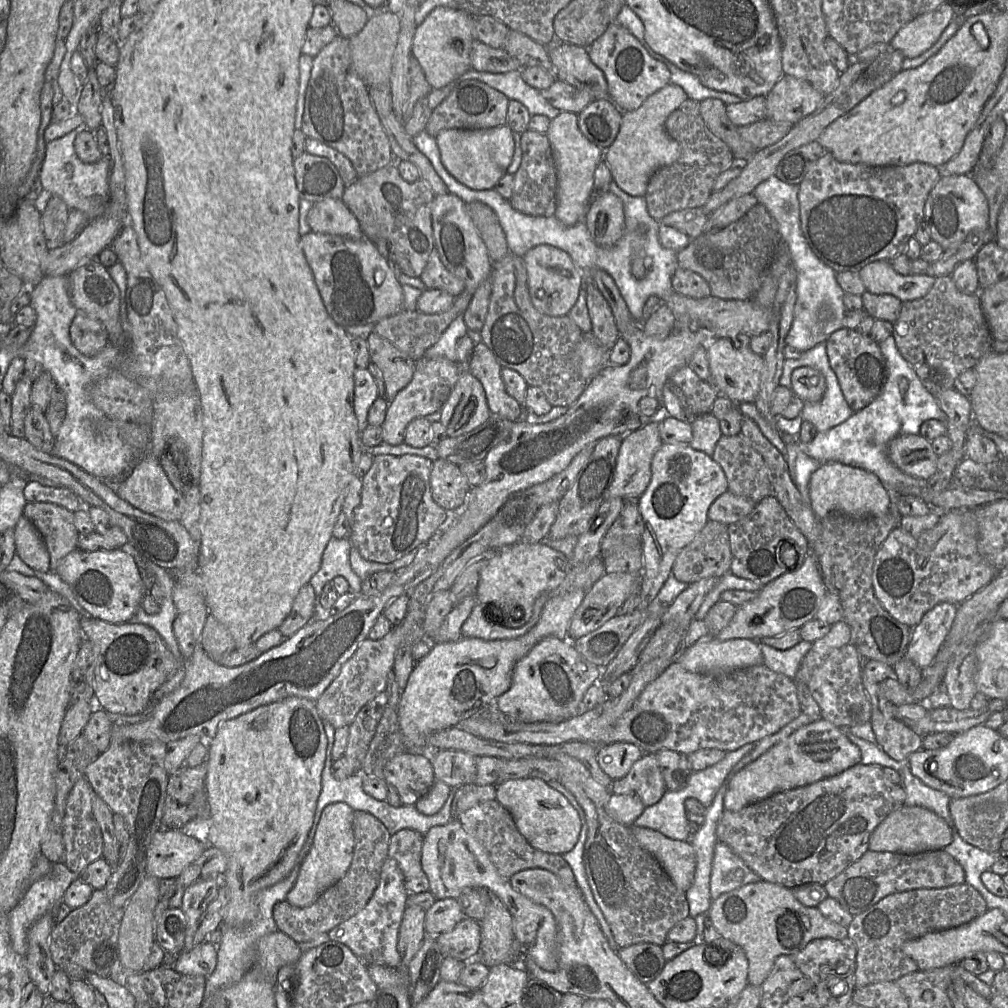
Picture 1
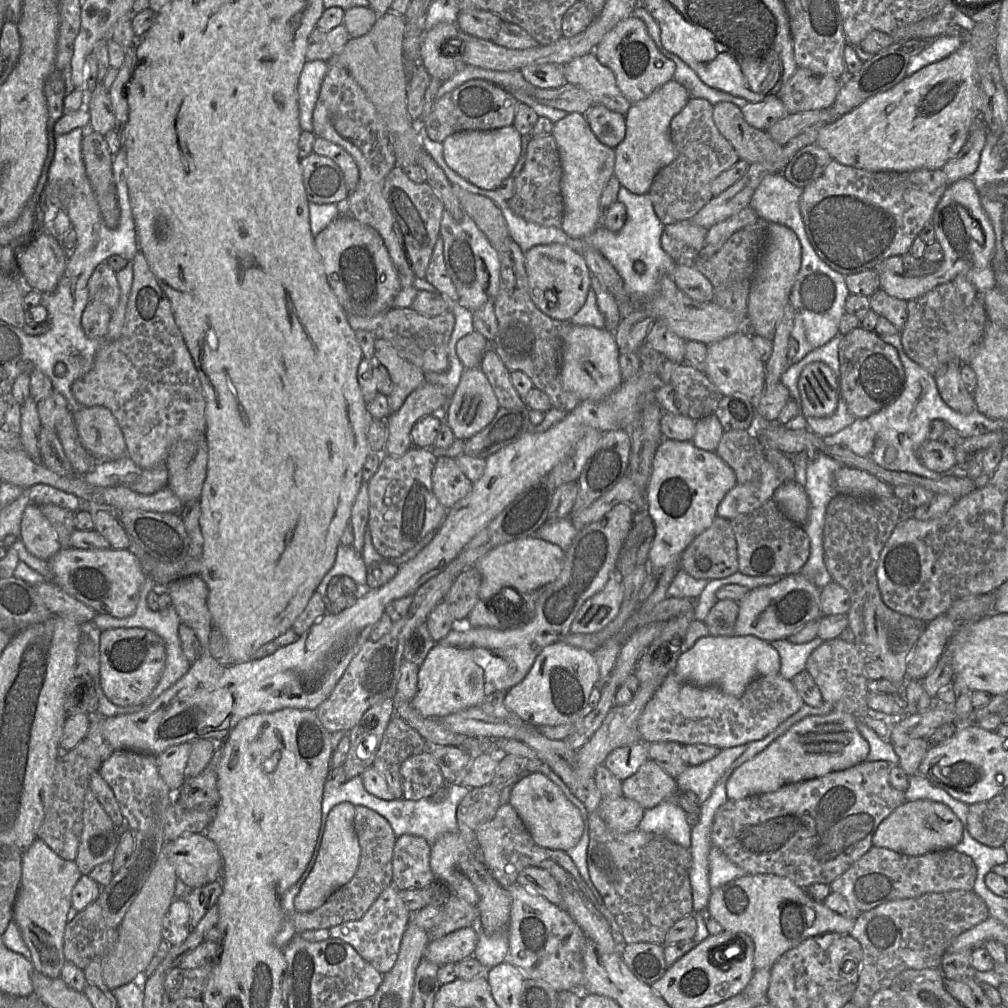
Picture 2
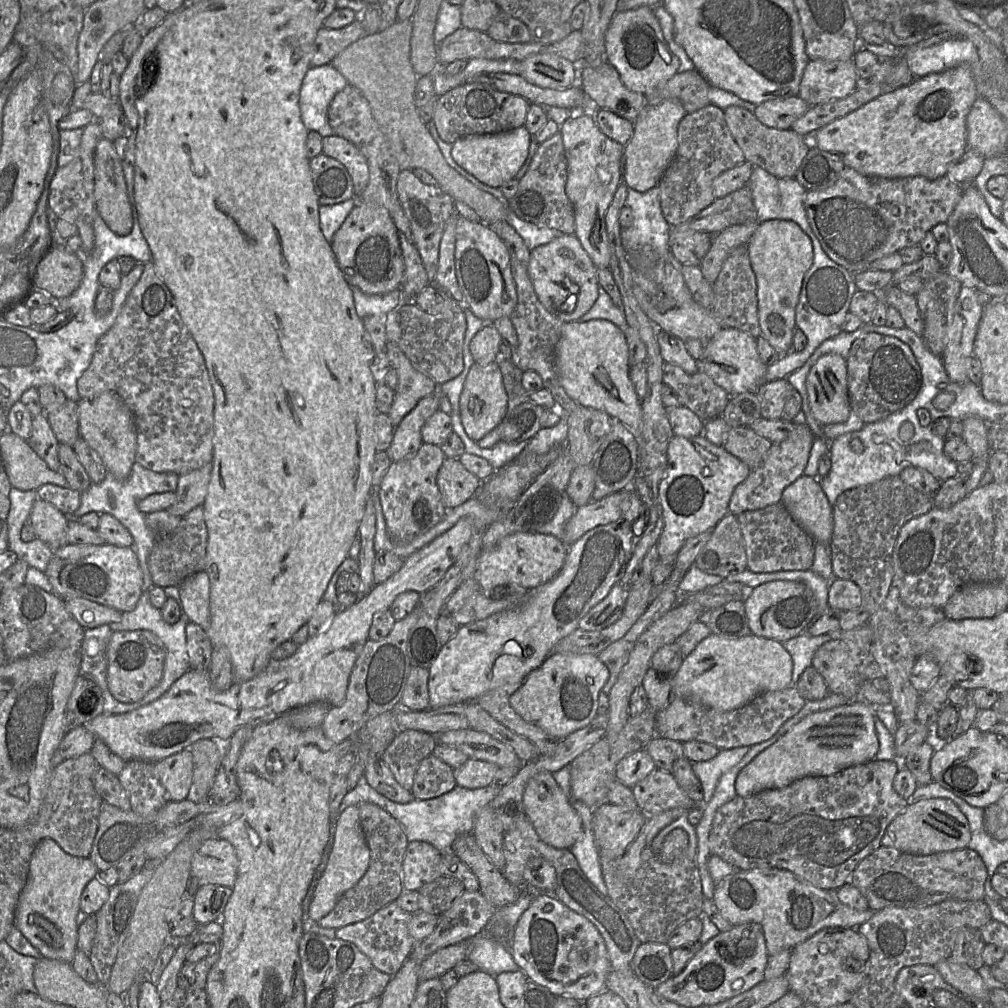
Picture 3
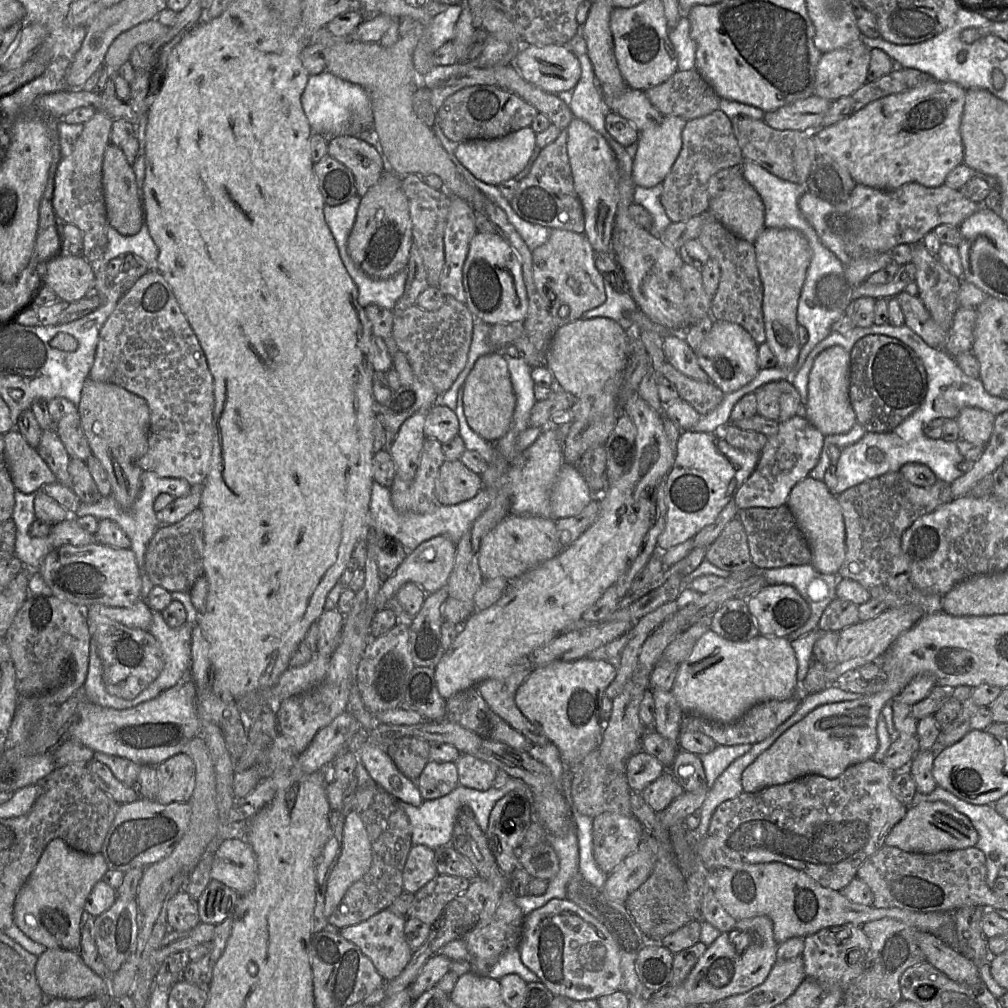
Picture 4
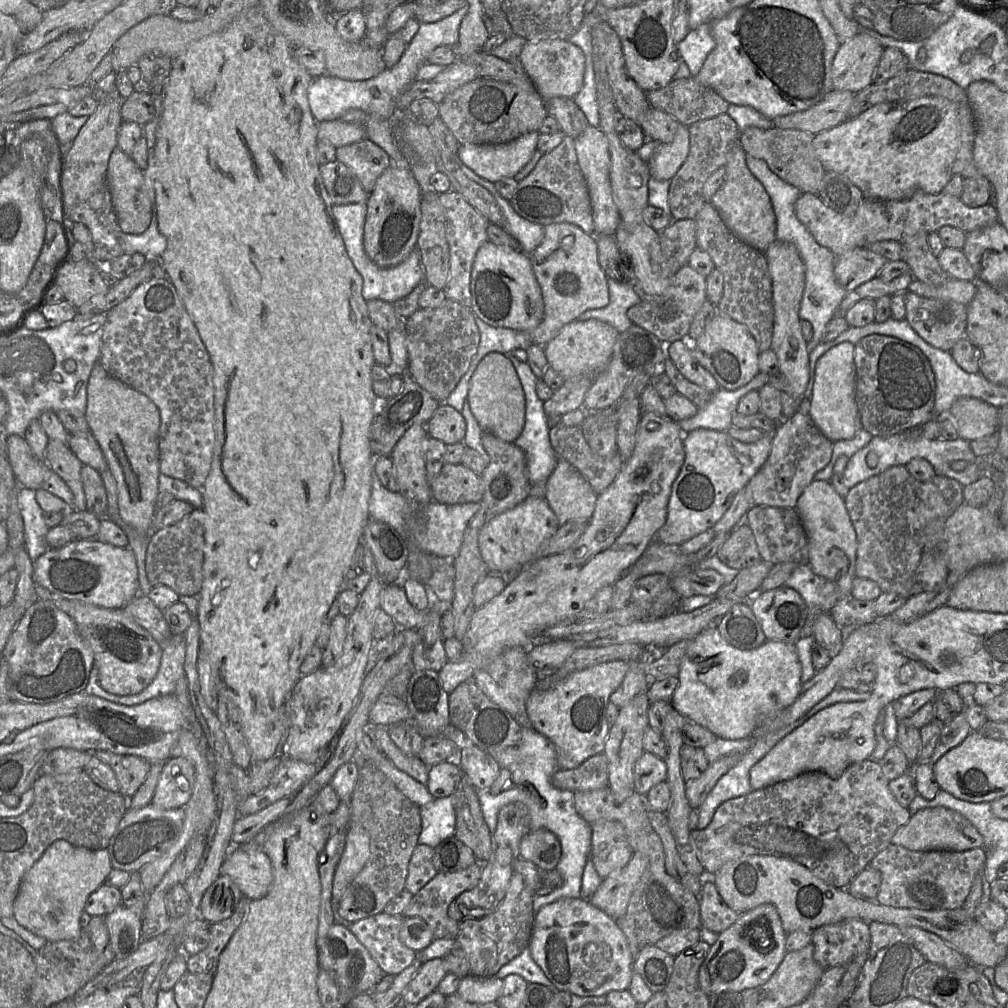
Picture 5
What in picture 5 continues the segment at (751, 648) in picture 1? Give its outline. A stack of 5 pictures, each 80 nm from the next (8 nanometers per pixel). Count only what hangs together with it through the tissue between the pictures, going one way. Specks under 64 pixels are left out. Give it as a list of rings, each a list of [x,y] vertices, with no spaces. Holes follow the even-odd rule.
[[[715,626],[701,631],[693,639],[682,658],[678,686],[671,705],[688,721],[700,724],[716,737],[742,739],[750,737],[762,721],[777,717],[793,704],[801,689],[801,664],[794,643],[766,640],[761,646],[742,650],[730,645]]]

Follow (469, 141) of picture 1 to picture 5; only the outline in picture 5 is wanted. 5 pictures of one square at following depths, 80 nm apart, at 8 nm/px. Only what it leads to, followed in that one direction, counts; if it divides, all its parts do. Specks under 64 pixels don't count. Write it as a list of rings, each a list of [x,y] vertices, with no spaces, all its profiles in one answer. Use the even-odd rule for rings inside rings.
[[[530,132],[505,144],[465,144],[458,148],[460,160],[481,178],[492,183],[514,178],[537,150],[539,132]]]

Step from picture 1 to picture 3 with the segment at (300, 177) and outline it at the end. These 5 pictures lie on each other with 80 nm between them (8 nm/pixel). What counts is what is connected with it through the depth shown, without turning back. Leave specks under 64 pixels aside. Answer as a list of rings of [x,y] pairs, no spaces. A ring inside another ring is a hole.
[[[319,154],[309,160],[309,167],[320,205],[334,205],[354,197],[351,176],[339,161]]]

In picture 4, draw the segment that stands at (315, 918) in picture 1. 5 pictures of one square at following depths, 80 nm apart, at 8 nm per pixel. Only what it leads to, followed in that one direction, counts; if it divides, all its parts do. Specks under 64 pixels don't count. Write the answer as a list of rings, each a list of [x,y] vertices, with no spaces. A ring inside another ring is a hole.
[[[380,787],[357,788],[352,810],[358,813],[367,830],[372,848],[372,862],[366,874],[349,887],[328,917],[328,923],[337,929],[365,921],[393,903],[403,892],[403,869],[413,846],[409,819],[400,802]]]

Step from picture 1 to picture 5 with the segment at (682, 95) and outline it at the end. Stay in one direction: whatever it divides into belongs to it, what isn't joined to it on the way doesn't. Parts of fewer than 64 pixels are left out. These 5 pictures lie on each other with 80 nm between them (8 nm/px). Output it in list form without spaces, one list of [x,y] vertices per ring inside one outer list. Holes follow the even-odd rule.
[[[680,125],[670,143],[661,143],[647,162],[651,178],[671,180],[686,160],[690,149],[689,130]]]

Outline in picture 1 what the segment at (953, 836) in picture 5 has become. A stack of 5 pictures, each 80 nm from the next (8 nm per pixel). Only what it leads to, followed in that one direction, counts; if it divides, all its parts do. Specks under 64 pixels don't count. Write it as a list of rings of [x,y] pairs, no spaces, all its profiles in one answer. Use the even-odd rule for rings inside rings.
[[[906,806],[890,813],[874,830],[869,840],[869,850],[917,854],[944,849],[953,840],[953,827],[935,812],[921,806]]]

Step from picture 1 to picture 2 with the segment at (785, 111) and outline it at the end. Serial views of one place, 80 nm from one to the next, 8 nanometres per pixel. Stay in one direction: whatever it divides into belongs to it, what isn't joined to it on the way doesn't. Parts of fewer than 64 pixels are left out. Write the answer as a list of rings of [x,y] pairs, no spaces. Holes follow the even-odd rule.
[[[798,68],[776,96],[783,102],[788,114],[826,109],[833,105],[842,80]]]

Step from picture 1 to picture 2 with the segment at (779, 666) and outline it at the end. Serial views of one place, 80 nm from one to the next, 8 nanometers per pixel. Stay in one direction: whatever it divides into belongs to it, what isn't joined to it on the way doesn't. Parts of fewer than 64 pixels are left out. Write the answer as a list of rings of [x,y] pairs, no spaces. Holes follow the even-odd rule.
[[[818,637],[802,644],[791,643],[788,639],[770,642],[780,656],[779,674],[791,681],[794,676],[806,669],[809,656],[824,642]]]

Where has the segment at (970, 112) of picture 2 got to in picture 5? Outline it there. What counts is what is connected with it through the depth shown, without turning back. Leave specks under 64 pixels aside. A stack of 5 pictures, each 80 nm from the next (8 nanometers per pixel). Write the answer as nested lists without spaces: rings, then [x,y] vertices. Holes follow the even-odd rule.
[[[938,96],[879,103],[853,119],[817,133],[812,146],[826,170],[847,177],[866,197],[903,200],[911,198],[917,191],[938,194],[952,177],[951,167],[959,150],[957,107],[952,101]]]

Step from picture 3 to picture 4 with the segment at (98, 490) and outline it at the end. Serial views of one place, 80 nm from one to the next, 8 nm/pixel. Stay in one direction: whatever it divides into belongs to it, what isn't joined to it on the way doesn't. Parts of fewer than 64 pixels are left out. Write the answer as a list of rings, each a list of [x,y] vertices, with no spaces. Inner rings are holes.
[[[143,471],[140,480],[141,488],[139,494],[130,509],[123,509],[116,501],[114,495],[111,494],[106,497],[103,496],[99,502],[95,504],[80,503],[74,516],[81,517],[85,515],[92,515],[99,521],[103,519],[110,519],[120,526],[130,539],[130,548],[136,556],[142,580],[141,599],[145,599],[147,601],[147,597],[154,585],[150,580],[145,567],[146,551],[150,541],[155,535],[155,532],[160,526],[157,519],[157,512],[154,510],[154,502],[161,493],[168,493],[174,498],[185,497],[190,494],[192,486],[185,479],[160,477],[151,471]]]

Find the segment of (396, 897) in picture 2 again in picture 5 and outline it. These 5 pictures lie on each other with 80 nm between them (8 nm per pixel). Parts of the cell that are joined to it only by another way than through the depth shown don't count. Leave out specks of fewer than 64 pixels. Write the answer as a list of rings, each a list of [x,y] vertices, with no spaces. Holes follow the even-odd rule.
[[[380,912],[349,924],[385,975],[398,975],[418,959],[418,954],[400,939],[404,917]]]

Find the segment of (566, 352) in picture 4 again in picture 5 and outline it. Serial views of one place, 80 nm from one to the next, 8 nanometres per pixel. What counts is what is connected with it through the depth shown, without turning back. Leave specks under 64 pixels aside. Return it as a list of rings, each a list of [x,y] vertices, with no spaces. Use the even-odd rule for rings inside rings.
[[[574,320],[565,325],[545,346],[548,364],[566,380],[584,375],[595,377],[607,366],[619,332],[600,320]]]

